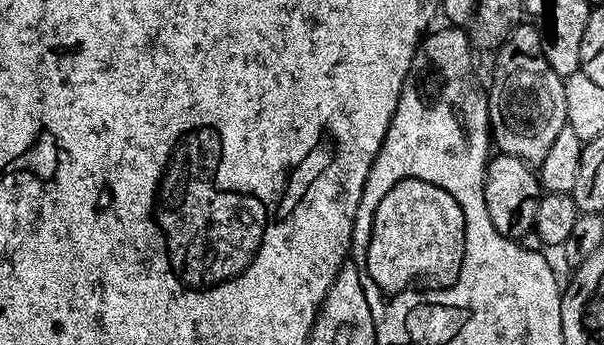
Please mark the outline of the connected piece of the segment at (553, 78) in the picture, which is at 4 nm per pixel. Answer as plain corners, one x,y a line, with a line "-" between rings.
519,24
496,51
498,67
490,86
488,82
490,132
501,153
541,164
566,126
564,80
548,64
543,31
541,34
536,27
526,25

